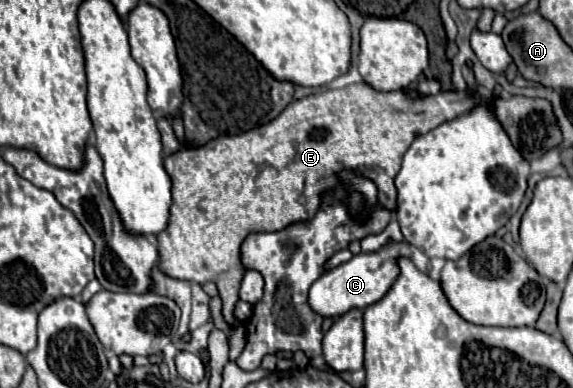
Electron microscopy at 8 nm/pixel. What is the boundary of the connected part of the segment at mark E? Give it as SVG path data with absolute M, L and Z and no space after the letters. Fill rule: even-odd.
M356 83L292 101L274 121L246 133L218 137L204 147L181 148L176 155L166 157L164 165L172 177L172 205L168 229L158 235L160 269L174 279L196 283L214 281L224 303L224 317L232 325L236 321L232 311L246 273L246 267L240 261L240 245L250 233L280 231L292 223L310 221L322 205L322 193L330 193L338 187L340 171L354 171L356 175L374 181L380 207L396 211L394 177L410 143L418 135L472 111L484 99L486 97L480 91L472 91L470 87L420 97L416 89L376 91L368 83Z

